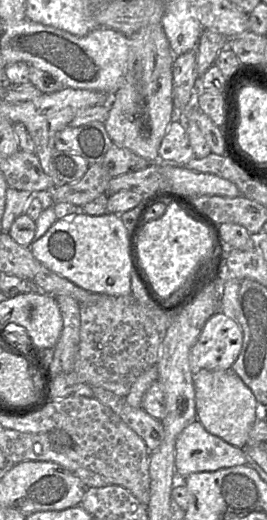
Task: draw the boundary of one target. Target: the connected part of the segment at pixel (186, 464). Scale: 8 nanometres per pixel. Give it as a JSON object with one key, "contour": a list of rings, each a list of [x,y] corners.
{"contour":[[[197,420],[176,439],[175,471],[178,479],[193,473],[214,472],[247,463],[244,450],[208,433]]]}

